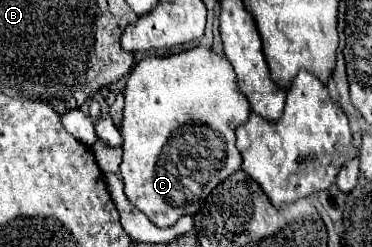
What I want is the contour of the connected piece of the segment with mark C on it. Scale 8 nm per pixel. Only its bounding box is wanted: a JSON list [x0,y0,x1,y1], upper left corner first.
[120,46,250,228]

